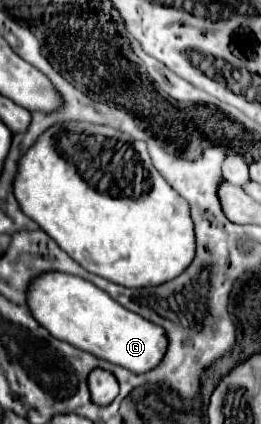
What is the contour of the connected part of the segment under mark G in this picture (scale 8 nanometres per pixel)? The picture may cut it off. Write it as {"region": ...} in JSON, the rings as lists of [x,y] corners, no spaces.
{"region":[[[45,273],[31,283],[27,301],[33,317],[53,337],[67,341],[77,349],[89,351],[99,359],[125,367],[131,373],[151,371],[161,365],[161,359],[165,357],[169,341],[163,327],[121,307],[105,291],[81,277],[67,273]]]}

